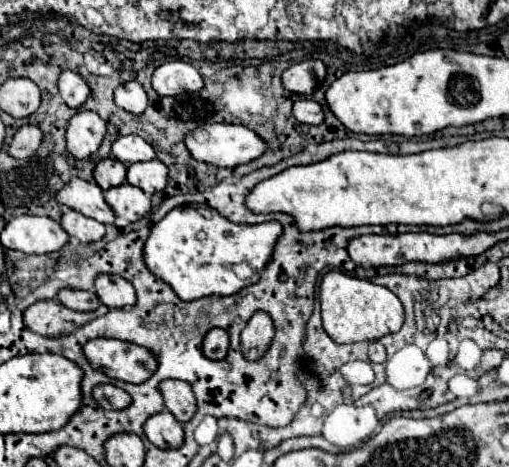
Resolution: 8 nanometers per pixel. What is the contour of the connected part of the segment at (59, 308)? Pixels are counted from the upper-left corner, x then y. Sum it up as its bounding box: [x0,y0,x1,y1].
[23,300,107,336]

